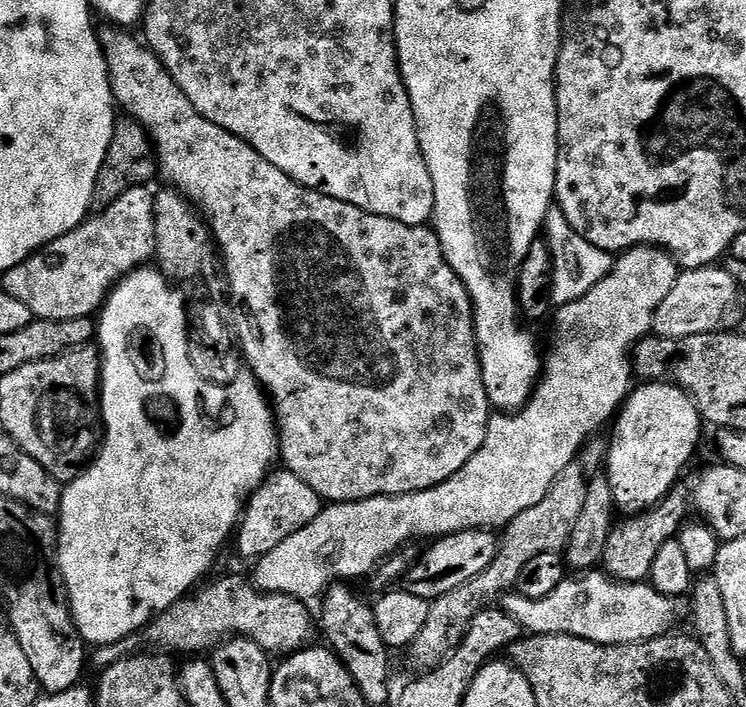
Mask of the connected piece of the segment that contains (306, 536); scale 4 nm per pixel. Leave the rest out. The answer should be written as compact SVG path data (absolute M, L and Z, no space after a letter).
M641 246L638 248L629 248L627 252L617 255L615 257L614 263L612 265L612 271L609 272L608 277L605 278L602 282L598 282L595 284L592 289L588 291L582 298L578 298L574 302L570 302L569 304L559 305L555 309L556 311L556 325L552 328L552 345L548 348L548 356L546 352L546 359L542 364L542 375L539 377L538 383L534 389L534 395L531 400L528 401L527 404L524 405L523 408L513 411L511 414L496 414L489 419L488 422L488 433L486 434L486 438L482 442L482 446L478 451L474 454L474 458L470 458L470 462L466 462L466 466L462 466L462 470L458 470L458 474L454 474L451 476L449 480L446 482L442 482L438 486L434 486L433 488L427 488L426 490L422 490L421 492L411 492L410 494L406 494L405 496L375 496L374 498L370 498L369 500L356 500L353 504L334 504L329 503L327 506L321 507L320 513L316 515L316 517L311 520L311 522L302 530L298 530L294 534L290 534L290 538L286 538L286 542L278 542L278 546L274 546L274 550L270 550L264 556L259 557L255 561L256 564L256 580L254 579L255 587L259 588L262 592L277 592L278 594L286 594L287 596L293 596L295 600L302 600L305 602L312 602L312 599L323 597L326 589L333 582L352 582L352 579L355 576L364 576L367 577L369 573L373 571L383 561L385 558L393 555L397 550L403 549L400 548L403 546L407 540L412 540L415 536L428 536L427 538L439 538L442 536L449 536L450 534L454 534L455 532L464 532L468 528L487 528L489 530L500 530L505 526L512 523L513 518L519 514L519 512L525 512L530 508L530 506L534 506L538 502L542 502L542 498L546 496L549 490L552 488L552 483L555 482L558 477L562 474L562 470L566 470L566 466L570 466L577 459L576 451L579 450L580 447L584 444L584 439L587 438L588 435L591 434L595 428L600 428L604 423L611 421L613 417L617 415L618 409L623 405L624 401L628 399L630 395L630 389L633 387L632 380L634 381L634 369L630 363L630 353L633 351L635 345L639 344L641 340L644 339L645 336L649 335L652 332L652 319L656 316L656 311L658 310L658 306L662 306L662 302L666 298L666 294L670 294L670 290L674 286L674 282L676 281L676 277L678 275L678 265L675 260L672 259L671 256L668 255L667 252L664 251L663 248L654 248L651 246Z

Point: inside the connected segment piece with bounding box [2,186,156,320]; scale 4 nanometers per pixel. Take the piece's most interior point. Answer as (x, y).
(67, 279)

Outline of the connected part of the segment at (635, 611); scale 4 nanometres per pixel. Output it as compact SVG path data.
M603 570L569 575L554 586L546 598L526 598L512 590L503 600L502 610L514 618L525 633L566 634L599 644L641 644L655 636L667 636L679 622L680 611L686 608L683 599L664 596L651 583L621 584Z

